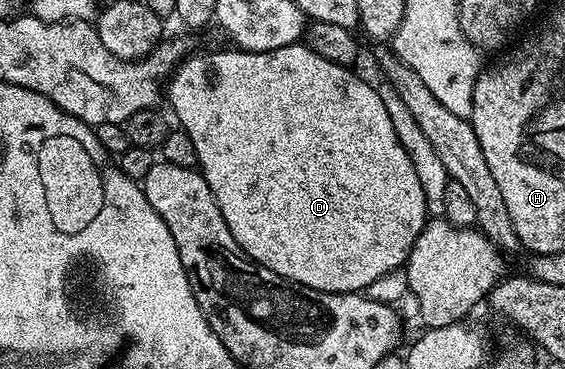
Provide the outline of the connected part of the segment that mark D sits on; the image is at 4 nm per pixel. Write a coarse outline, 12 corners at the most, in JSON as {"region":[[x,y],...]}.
{"region":[[306,43],[165,85],[261,267],[326,293],[429,220],[383,97]]}

